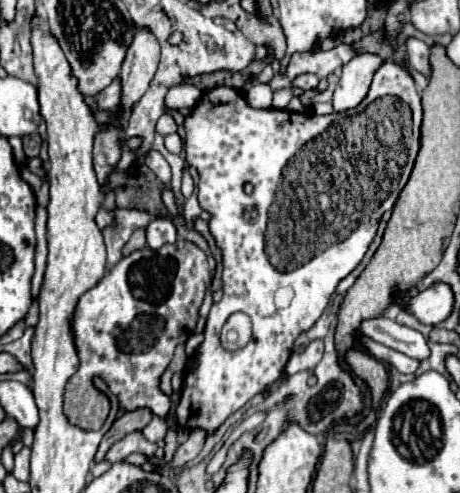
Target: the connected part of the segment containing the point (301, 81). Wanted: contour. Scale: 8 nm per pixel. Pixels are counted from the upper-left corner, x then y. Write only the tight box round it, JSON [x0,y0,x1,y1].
[292,74,318,90]

